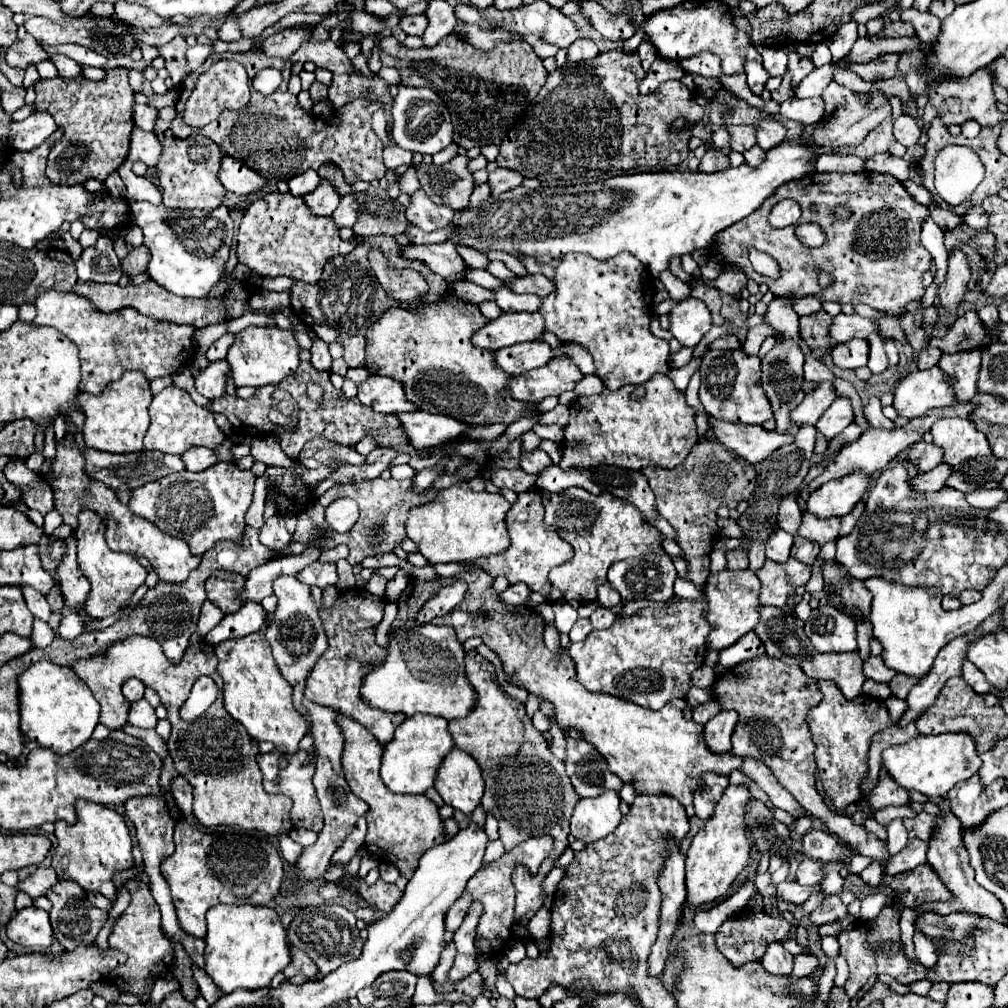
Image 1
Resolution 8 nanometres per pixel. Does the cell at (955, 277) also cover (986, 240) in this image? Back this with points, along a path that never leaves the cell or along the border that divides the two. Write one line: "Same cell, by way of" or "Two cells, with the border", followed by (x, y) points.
Two cells, with the border (949, 251), (960, 249), (966, 253), (969, 269), (971, 270), (971, 278), (967, 285), (968, 290)

